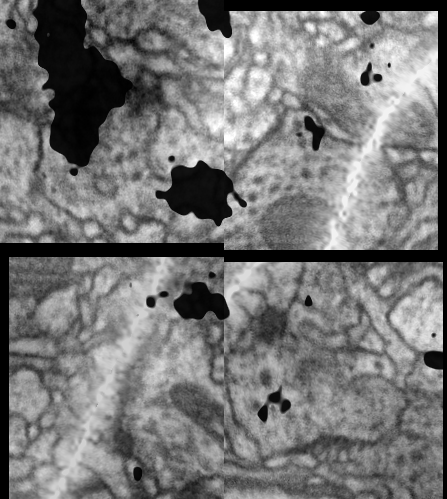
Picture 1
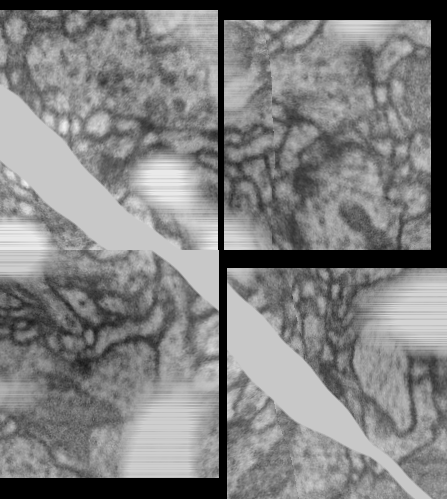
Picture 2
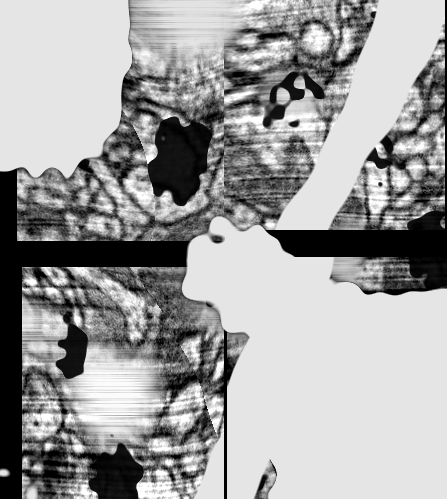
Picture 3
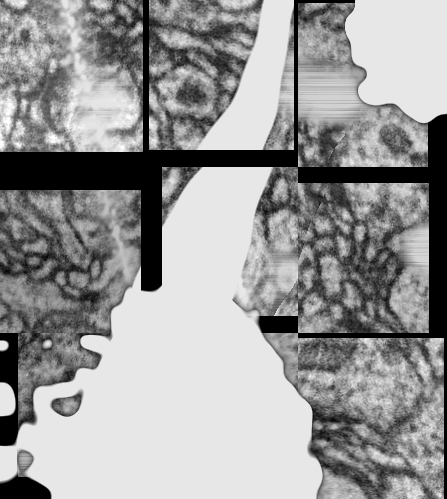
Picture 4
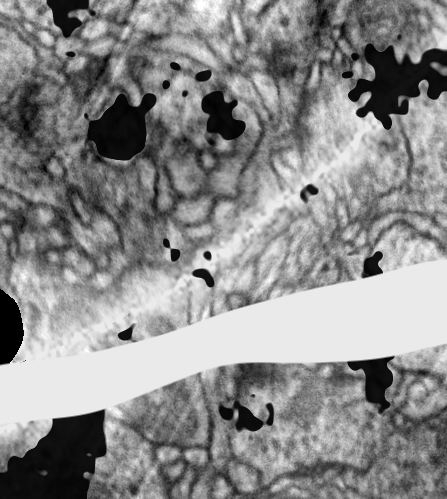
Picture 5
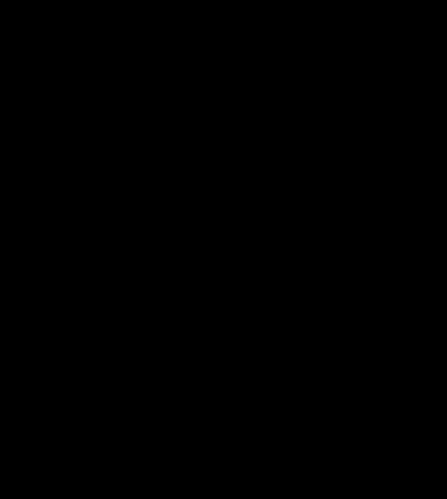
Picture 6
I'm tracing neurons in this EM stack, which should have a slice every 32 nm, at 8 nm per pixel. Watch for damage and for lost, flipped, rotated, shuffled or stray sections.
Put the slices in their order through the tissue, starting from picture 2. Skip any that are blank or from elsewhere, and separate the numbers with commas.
2, 4, 5, 1, 3

